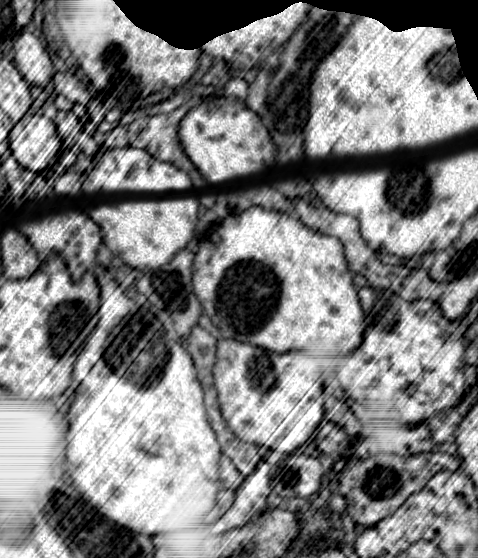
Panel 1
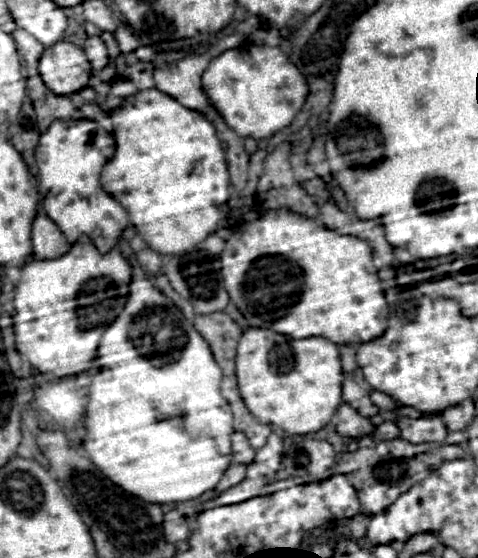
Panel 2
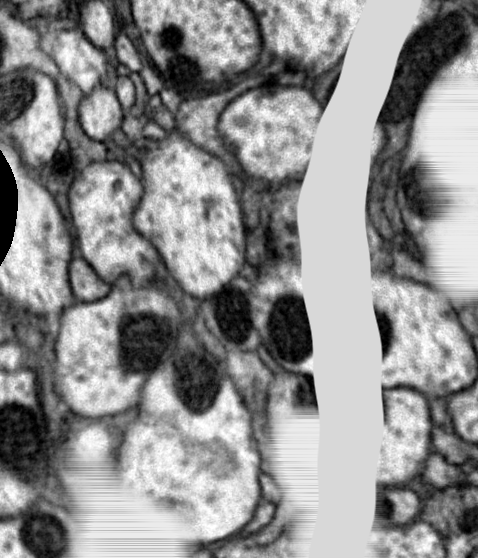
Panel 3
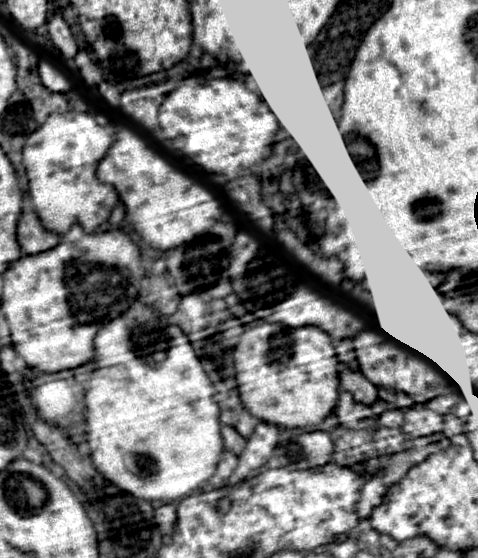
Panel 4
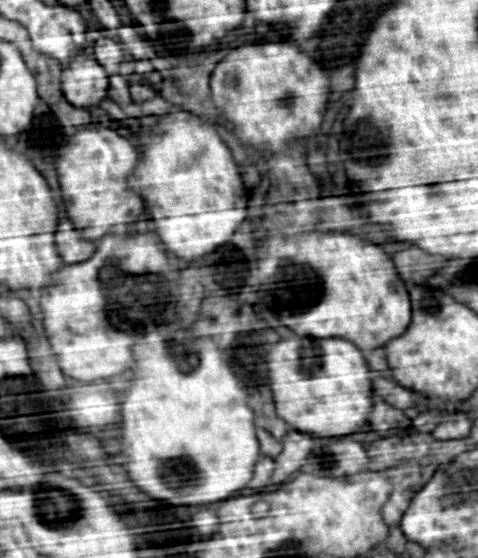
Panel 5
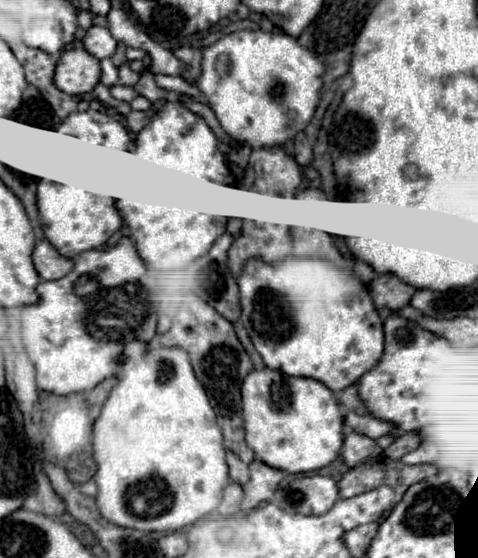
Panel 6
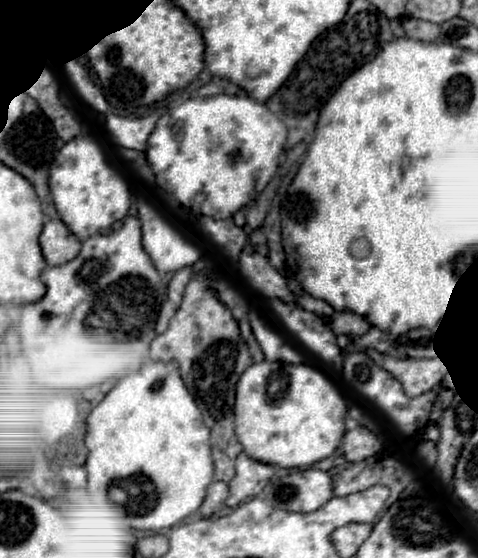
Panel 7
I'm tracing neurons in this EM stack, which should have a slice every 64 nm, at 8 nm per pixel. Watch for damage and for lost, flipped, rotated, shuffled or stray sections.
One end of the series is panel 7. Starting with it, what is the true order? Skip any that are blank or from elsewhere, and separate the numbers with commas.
7, 6, 5, 4, 3, 2, 1

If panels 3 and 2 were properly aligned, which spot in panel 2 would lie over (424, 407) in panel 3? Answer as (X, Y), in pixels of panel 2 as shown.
(336, 359)

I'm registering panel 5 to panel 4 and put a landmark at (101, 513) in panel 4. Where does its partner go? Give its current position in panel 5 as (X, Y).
(134, 520)

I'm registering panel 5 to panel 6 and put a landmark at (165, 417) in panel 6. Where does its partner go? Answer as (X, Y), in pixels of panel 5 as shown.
(192, 404)

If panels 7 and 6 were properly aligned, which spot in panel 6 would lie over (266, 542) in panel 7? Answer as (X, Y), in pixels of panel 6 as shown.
(282, 548)

